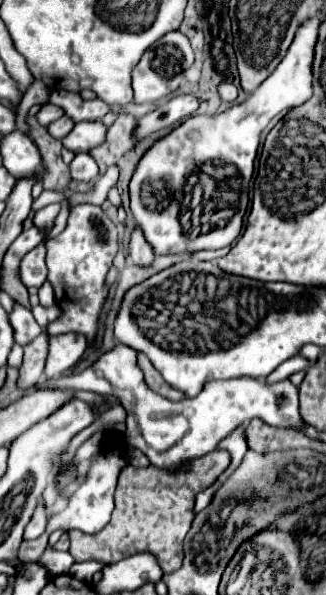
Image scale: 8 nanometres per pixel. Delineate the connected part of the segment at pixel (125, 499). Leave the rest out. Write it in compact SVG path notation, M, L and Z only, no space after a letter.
M211 451L199 461L189 461L183 469L167 471L155 465L133 467L125 465L119 473L119 483L115 491L115 511L111 521L93 535L83 531L69 531L71 555L75 561L99 561L101 565L111 565L123 557L149 551L157 557L163 573L179 569L183 563L183 539L195 519L195 495L217 477L217 457L229 457L227 451Z

